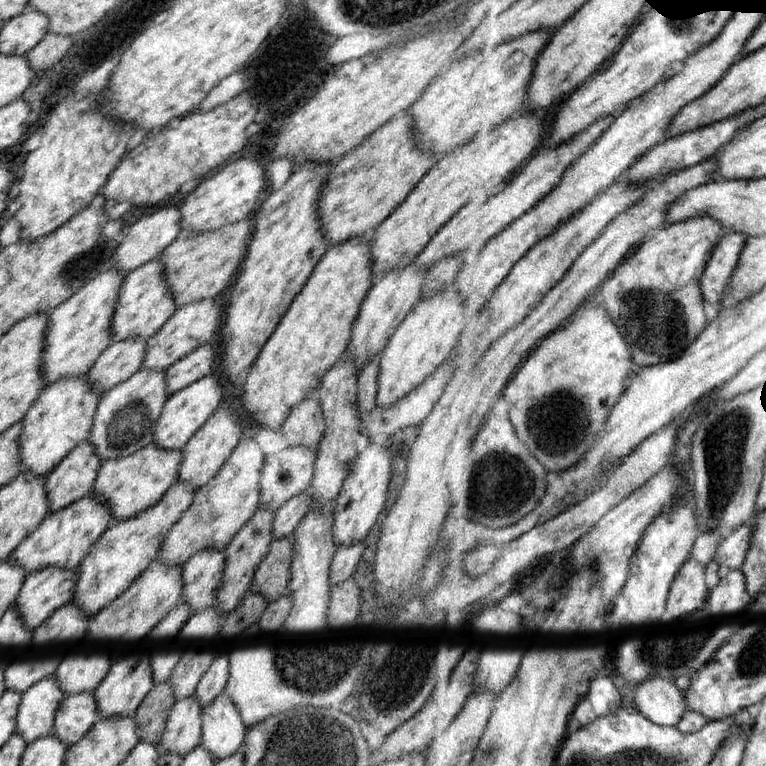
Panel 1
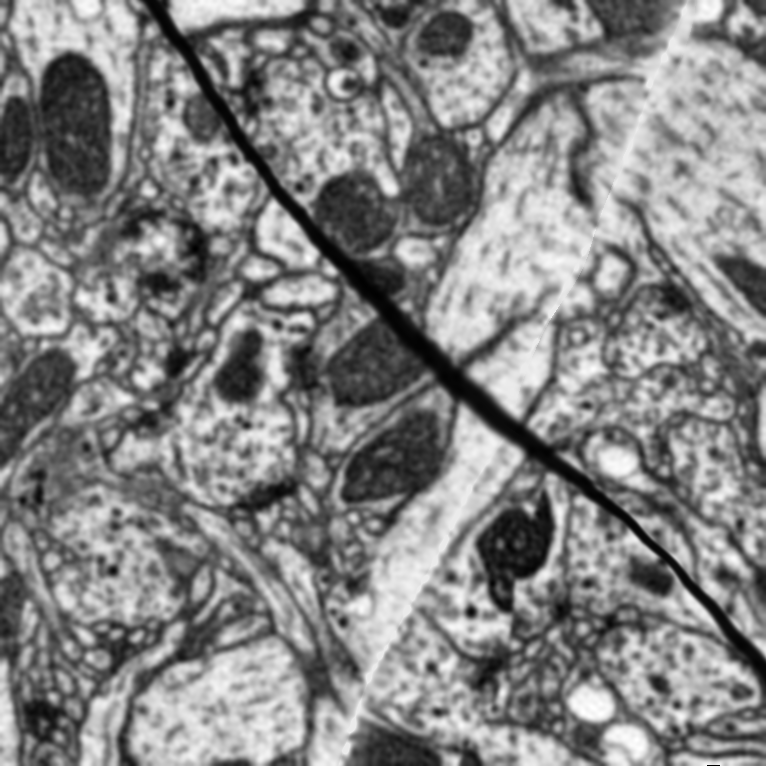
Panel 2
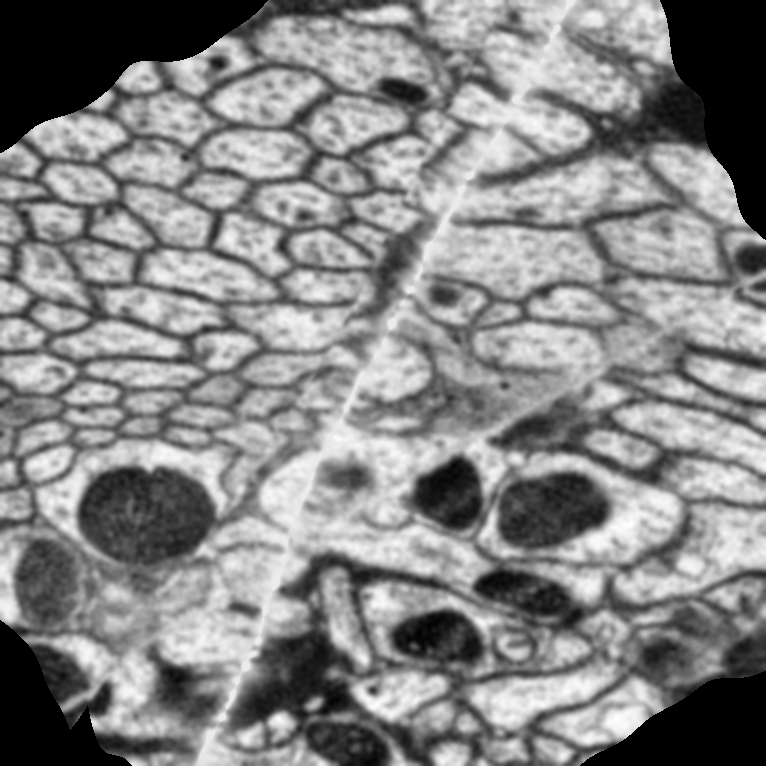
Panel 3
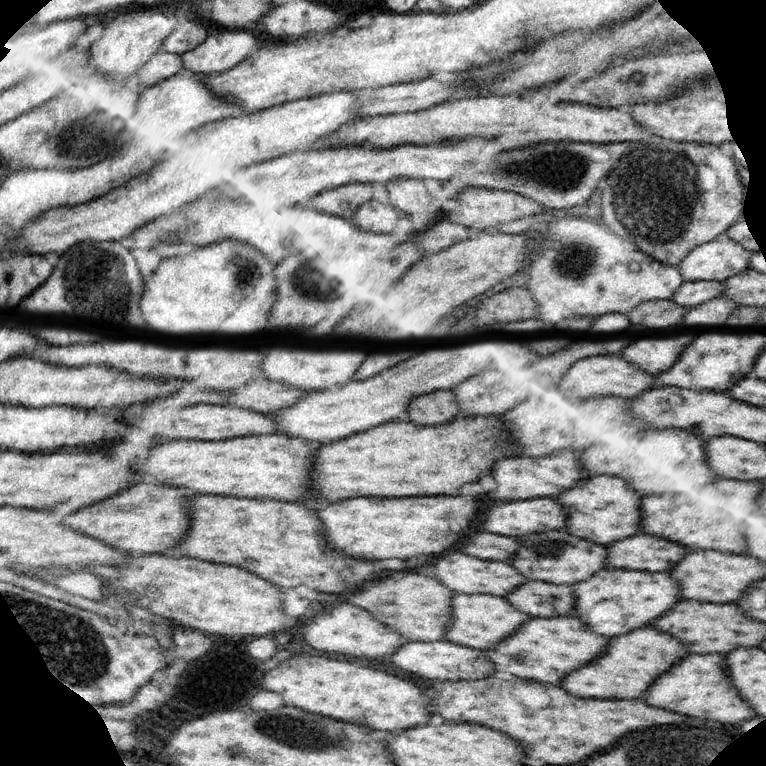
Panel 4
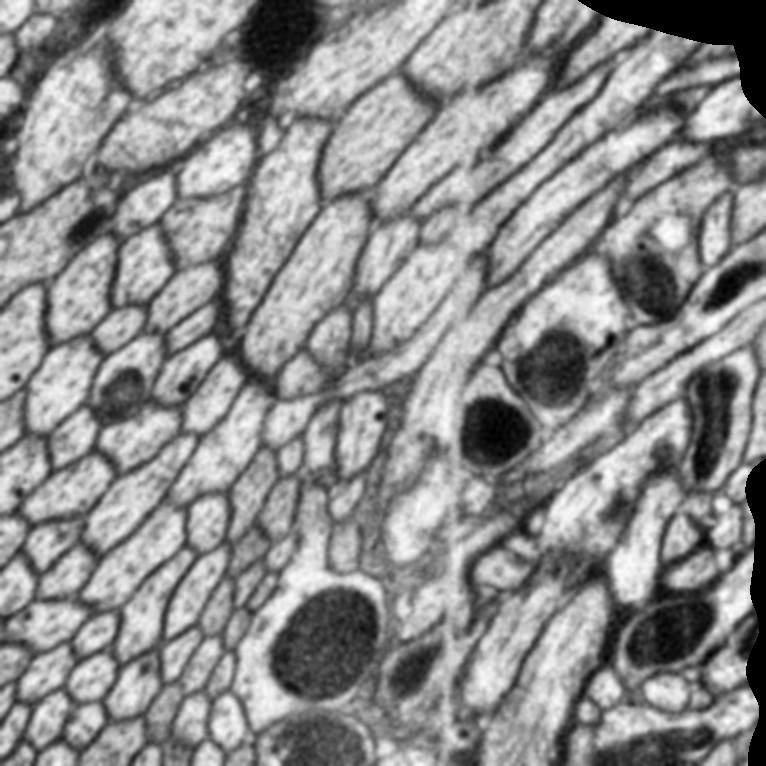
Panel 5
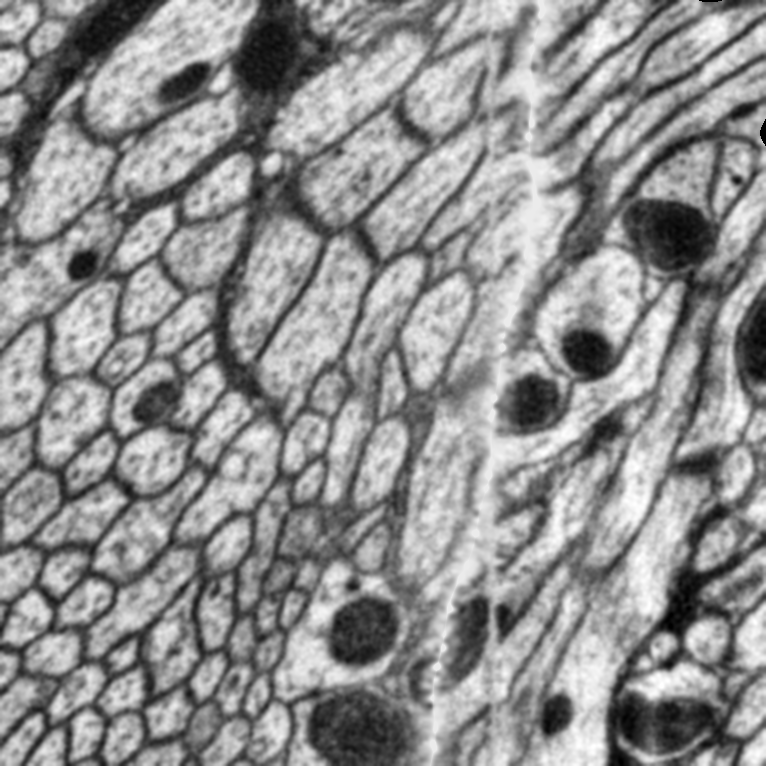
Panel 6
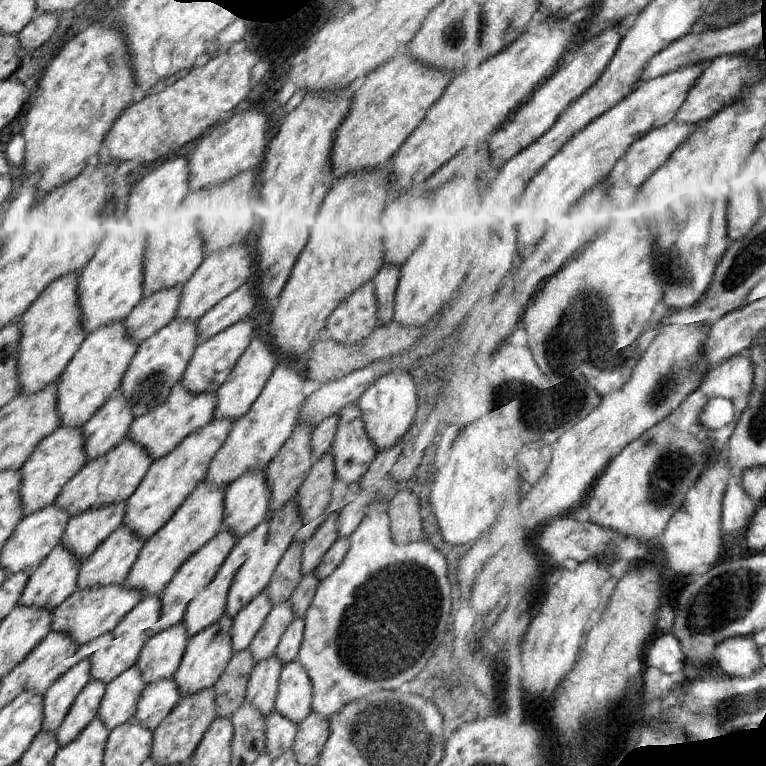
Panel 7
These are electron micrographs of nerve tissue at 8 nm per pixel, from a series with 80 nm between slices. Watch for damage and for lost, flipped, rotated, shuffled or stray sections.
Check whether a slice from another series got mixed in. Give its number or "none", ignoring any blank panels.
2

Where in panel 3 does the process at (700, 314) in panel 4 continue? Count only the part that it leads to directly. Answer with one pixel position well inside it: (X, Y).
(111, 417)

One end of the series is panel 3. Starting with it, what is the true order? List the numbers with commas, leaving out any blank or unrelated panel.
3, 7, 5, 1, 6, 4

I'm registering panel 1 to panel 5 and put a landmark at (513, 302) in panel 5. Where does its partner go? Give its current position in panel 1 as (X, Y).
(521, 343)

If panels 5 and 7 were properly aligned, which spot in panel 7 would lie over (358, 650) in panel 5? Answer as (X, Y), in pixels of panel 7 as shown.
(423, 623)

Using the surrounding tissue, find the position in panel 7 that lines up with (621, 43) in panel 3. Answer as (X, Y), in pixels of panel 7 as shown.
(200, 37)

